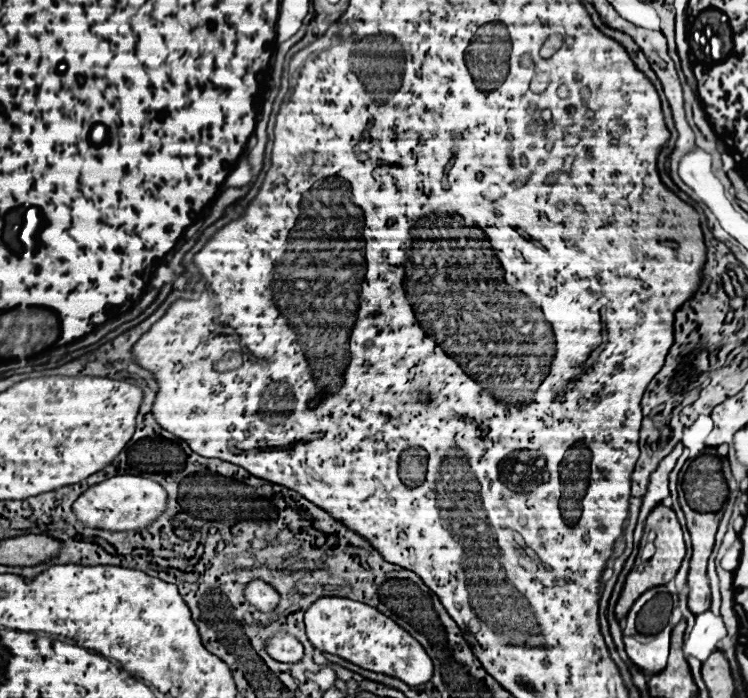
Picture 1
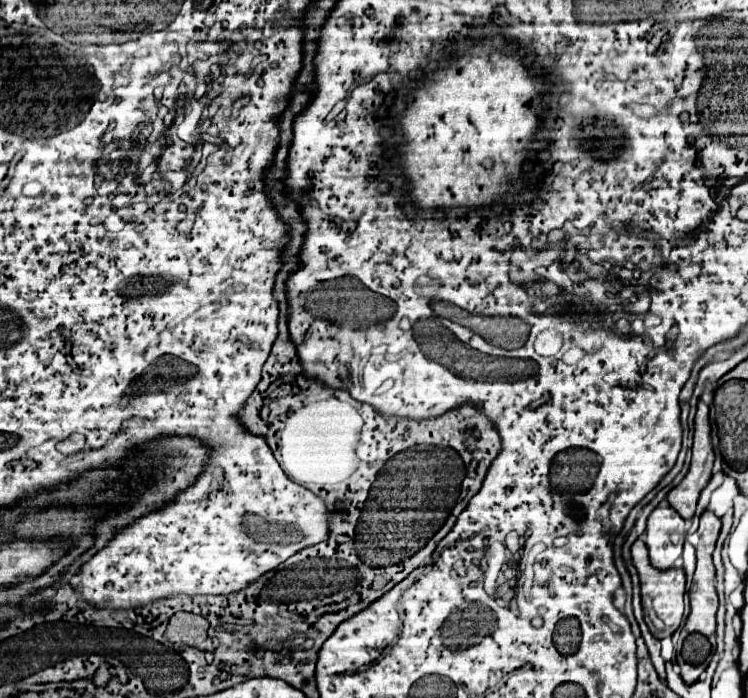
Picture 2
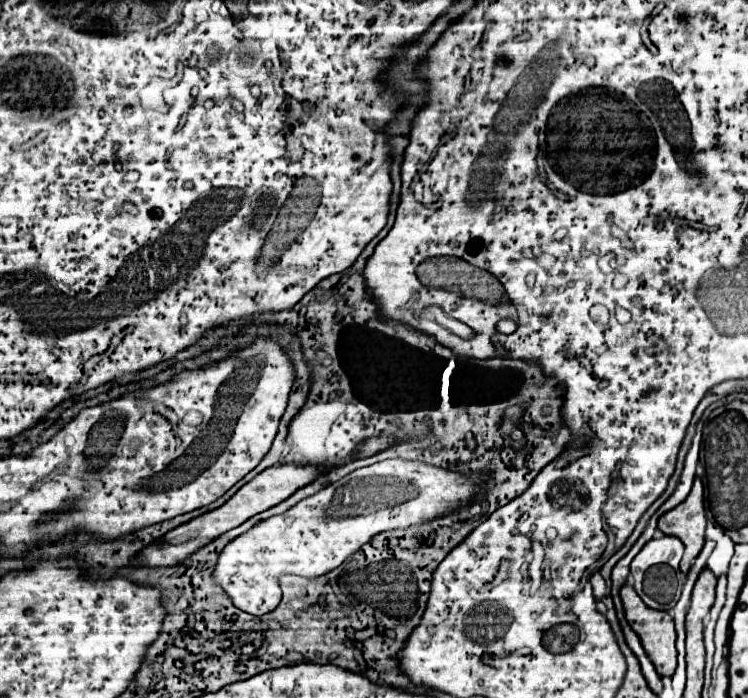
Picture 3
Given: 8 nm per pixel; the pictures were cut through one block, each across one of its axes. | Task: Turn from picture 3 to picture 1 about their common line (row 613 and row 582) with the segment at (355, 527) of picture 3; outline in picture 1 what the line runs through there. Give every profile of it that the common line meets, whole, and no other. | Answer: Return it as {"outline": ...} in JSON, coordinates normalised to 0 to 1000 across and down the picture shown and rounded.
{"outline":[[[340,828],[326,842],[326,857],[345,874],[345,877],[364,877],[364,837]]]}

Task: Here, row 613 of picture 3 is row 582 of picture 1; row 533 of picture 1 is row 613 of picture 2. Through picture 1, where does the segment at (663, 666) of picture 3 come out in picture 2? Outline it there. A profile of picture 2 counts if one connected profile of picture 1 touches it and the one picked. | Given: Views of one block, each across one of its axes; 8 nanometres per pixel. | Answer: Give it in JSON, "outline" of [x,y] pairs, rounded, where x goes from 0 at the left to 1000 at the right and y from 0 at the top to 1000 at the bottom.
{"outline":[[[853,771],[845,782],[845,802],[848,811],[856,822],[856,842],[858,842],[858,857],[866,854],[872,857],[872,871],[877,877],[877,883],[888,891],[888,903],[880,903],[877,897],[872,897],[872,908],[877,914],[890,914],[896,911],[912,891],[912,877],[914,877],[914,851],[917,851],[917,822],[912,814],[898,814],[898,817],[877,817],[869,805],[866,805],[866,785],[861,782],[861,777]]]}

